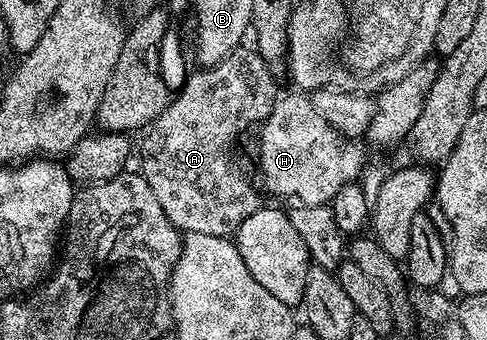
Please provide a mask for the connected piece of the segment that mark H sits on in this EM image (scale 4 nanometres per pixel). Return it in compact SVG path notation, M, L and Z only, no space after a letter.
M276 100L269 116L258 127L259 133L259 174L263 177L262 189L275 198L284 198L288 204L301 206L326 206L337 196L337 191L346 182L356 181L365 169L359 142L343 137L315 111L310 101L283 102Z

